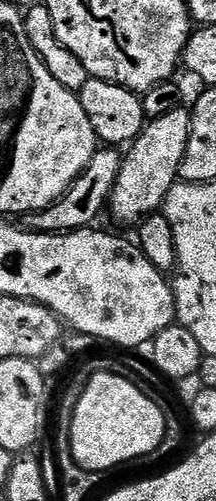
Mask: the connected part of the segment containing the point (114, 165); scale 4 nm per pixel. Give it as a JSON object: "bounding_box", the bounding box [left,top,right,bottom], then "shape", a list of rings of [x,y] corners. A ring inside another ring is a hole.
{"bounding_box":[23,148,123,234],"shape":[[[101,148],[94,154],[93,159],[87,164],[81,177],[74,180],[64,196],[58,202],[53,202],[47,208],[34,210],[26,214],[23,225],[27,230],[34,230],[40,234],[69,234],[73,230],[83,230],[94,225],[93,222],[101,213],[106,213],[109,206],[109,197],[113,195],[115,180],[121,171],[123,154],[117,148]]]}

